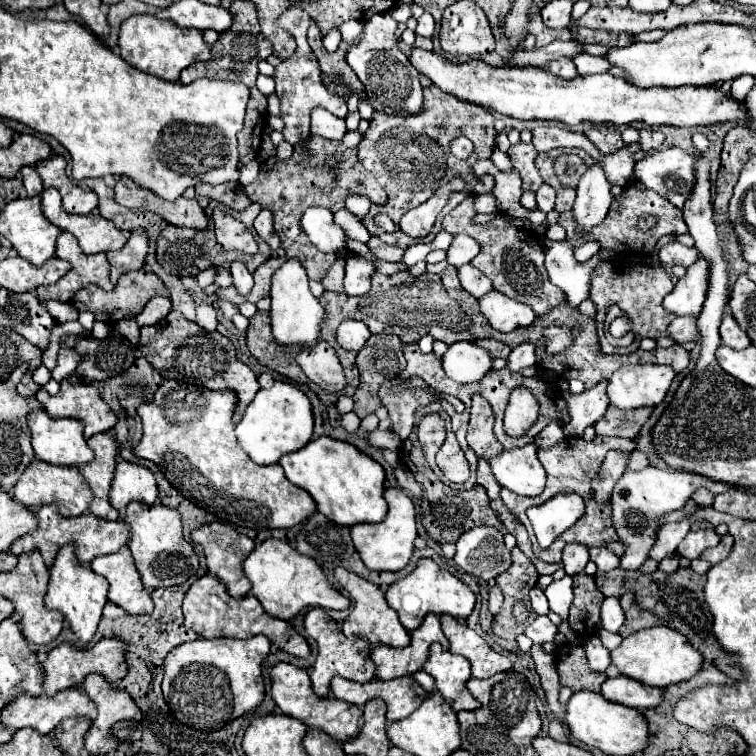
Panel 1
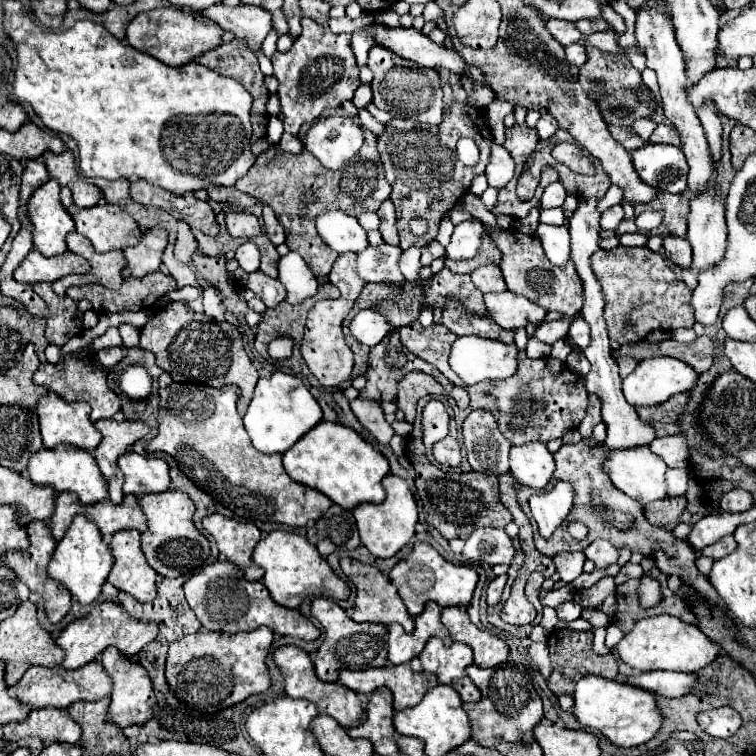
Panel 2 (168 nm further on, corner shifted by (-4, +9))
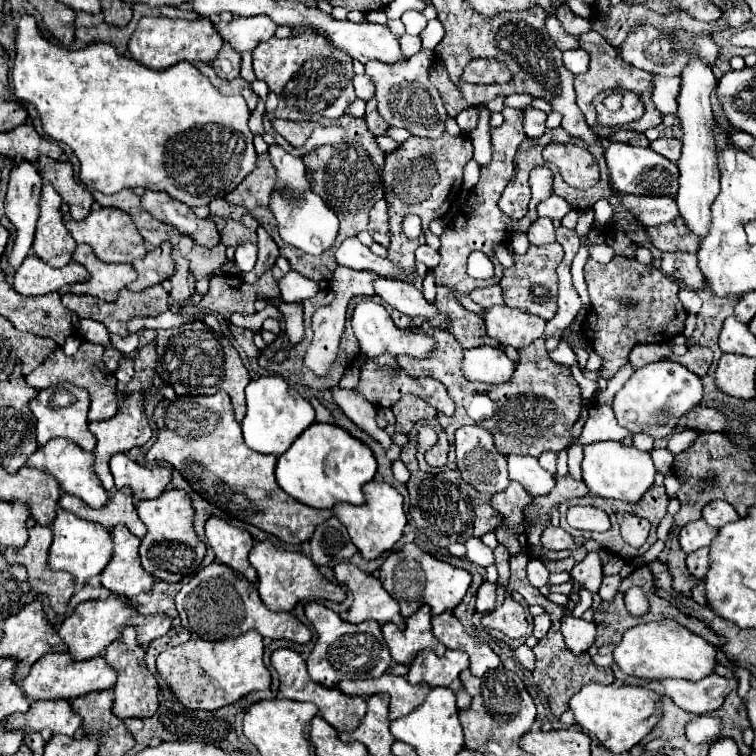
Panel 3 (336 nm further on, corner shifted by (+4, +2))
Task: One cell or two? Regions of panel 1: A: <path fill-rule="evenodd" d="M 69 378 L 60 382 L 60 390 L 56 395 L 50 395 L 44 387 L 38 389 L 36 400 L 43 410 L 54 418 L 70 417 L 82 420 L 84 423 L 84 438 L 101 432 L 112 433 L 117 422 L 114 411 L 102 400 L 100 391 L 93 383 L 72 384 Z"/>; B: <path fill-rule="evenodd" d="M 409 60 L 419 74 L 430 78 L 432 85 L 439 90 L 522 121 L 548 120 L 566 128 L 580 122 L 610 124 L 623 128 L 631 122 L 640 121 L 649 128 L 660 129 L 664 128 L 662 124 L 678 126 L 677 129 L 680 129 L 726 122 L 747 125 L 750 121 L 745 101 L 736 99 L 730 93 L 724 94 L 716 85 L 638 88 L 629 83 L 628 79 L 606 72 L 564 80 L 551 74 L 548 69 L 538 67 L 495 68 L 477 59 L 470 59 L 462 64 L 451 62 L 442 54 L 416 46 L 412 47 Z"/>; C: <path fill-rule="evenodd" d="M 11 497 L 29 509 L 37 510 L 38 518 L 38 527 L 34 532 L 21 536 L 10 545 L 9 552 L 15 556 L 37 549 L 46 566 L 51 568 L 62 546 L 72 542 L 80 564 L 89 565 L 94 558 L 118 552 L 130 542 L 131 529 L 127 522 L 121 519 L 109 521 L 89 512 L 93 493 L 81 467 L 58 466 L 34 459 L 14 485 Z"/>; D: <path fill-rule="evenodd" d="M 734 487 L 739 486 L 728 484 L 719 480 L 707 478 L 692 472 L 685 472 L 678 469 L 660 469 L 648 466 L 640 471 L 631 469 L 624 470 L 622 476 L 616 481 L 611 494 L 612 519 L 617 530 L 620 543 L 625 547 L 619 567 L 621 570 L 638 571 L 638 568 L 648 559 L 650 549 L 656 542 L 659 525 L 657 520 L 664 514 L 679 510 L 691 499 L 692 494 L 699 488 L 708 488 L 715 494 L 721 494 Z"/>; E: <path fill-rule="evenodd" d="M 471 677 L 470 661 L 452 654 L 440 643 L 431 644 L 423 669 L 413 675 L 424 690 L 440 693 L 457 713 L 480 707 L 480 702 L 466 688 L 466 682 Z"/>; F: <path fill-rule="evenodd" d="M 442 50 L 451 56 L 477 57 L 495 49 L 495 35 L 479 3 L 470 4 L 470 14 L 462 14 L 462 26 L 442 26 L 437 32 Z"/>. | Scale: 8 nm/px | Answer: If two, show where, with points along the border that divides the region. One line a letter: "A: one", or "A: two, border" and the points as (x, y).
A: one
B: one
C: two, border (37, 510), (42, 505), (52, 503), (67, 516), (88, 511)
D: one
E: two, border (423, 668), (433, 678), (435, 690)
F: one

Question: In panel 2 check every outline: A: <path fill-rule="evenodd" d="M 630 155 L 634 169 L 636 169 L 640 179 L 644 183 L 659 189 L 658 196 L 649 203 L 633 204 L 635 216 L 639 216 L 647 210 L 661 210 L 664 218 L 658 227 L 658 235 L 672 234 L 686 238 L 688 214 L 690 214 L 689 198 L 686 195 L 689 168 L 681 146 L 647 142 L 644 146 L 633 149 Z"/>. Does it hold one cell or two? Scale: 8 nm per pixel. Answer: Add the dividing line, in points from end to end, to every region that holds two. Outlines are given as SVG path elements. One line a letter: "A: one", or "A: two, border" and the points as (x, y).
A: two, border (659, 190), (672, 192), (685, 193)

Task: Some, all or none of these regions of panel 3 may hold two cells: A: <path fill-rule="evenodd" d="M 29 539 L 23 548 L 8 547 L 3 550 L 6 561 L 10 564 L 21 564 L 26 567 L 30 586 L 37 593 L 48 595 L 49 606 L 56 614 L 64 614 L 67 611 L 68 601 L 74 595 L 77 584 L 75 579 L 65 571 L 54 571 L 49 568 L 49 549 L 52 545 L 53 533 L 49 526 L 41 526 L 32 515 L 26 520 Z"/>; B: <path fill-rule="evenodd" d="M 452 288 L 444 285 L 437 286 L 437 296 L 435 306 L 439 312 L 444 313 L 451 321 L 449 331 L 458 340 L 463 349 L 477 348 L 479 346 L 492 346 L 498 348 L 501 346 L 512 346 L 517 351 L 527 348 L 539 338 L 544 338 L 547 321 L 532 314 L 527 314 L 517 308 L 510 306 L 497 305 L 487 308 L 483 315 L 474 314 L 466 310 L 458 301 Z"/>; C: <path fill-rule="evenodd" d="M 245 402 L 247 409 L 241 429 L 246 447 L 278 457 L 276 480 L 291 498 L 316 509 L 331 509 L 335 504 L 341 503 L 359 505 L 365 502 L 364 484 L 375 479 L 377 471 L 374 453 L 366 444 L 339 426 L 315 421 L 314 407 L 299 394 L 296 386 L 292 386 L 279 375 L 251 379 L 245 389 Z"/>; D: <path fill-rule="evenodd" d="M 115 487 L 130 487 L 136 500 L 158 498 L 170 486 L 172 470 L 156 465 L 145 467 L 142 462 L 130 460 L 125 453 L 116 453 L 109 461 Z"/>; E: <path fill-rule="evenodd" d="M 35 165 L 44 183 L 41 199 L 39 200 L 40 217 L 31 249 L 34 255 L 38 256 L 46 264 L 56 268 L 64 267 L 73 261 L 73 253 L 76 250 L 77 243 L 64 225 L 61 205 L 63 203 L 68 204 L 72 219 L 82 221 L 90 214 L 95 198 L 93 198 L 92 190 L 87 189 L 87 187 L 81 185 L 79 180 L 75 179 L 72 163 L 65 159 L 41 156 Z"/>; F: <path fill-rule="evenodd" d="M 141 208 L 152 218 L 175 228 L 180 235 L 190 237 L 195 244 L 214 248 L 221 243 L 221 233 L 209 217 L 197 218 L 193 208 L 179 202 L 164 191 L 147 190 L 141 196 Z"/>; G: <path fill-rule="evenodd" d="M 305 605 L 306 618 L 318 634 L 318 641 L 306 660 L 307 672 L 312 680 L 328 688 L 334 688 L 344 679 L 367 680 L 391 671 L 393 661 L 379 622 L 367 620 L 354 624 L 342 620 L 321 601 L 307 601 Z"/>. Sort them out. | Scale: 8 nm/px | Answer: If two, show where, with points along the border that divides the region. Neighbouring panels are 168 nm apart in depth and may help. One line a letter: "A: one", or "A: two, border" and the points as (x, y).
A: one
B: two, border (482, 315), (486, 333), (500, 344)
C: two, border (315, 421), (296, 439), (278, 457)
D: one
E: two, border (44, 182), (52, 185), (63, 202)
F: one
G: one

